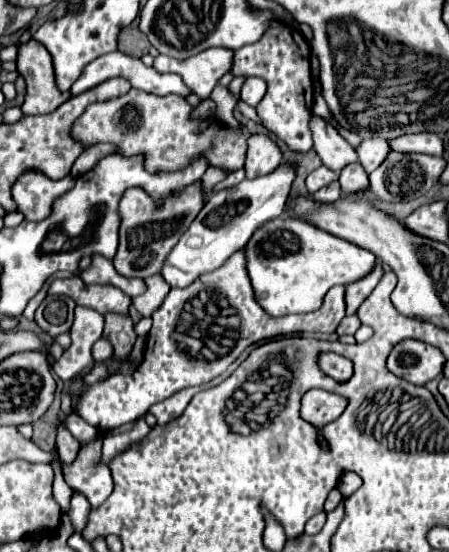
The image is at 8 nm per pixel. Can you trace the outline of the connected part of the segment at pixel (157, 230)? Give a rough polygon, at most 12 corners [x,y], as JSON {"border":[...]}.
{"border":[[201,183],[157,209],[125,191],[119,275],[147,279],[203,207]]}

